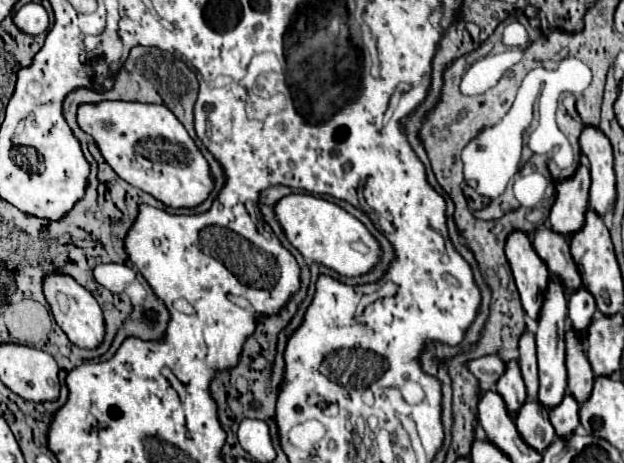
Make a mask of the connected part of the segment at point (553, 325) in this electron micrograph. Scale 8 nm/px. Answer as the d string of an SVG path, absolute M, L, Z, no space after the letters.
M550 278L550 290L546 292L546 306L542 306L542 318L538 320L536 346L538 346L538 370L540 370L540 392L538 400L546 408L556 408L566 396L566 366L564 366L564 344L566 344L566 298L558 290L558 282Z

